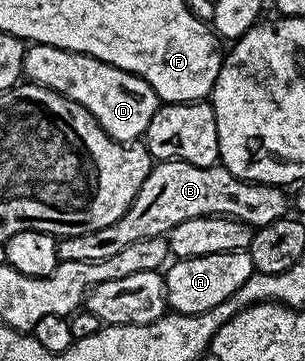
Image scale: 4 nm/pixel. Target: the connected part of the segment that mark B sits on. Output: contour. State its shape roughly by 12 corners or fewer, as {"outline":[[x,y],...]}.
{"outline":[[156,161],[121,220],[58,239],[60,262],[105,260],[181,220],[258,228],[286,218],[284,187],[222,164]]}

